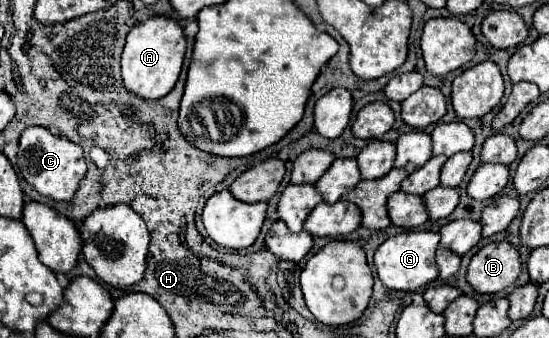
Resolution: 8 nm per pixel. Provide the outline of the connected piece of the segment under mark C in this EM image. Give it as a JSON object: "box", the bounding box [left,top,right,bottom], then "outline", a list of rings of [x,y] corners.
{"box":[17,126,87,200],"outline":[[[29,126],[23,130],[23,134],[19,138],[17,164],[19,164],[21,178],[27,180],[37,192],[41,192],[43,196],[49,196],[53,200],[71,200],[73,194],[77,192],[79,182],[83,180],[83,176],[87,172],[81,146],[71,140],[51,134],[43,126]]]}

